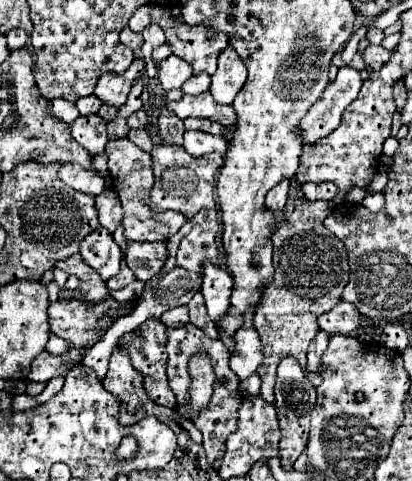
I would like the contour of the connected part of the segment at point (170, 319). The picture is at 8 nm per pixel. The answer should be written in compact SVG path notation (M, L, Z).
M174 307L170 311L166 311L160 321L166 325L166 327L178 327L178 325L188 325L188 307Z

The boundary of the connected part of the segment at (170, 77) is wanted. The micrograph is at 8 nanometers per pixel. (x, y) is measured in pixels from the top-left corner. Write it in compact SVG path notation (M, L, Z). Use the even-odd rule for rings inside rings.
M170 55L158 63L158 79L164 91L180 89L184 81L188 81L190 77L192 77L192 67L176 55Z

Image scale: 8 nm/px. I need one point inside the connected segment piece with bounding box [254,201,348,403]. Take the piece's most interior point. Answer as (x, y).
(311, 270)

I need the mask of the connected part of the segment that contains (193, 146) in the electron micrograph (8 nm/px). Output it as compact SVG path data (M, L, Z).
M186 131L184 133L184 149L192 157L202 157L212 151L226 153L228 143L222 135L210 135L210 133L202 133L202 131Z

